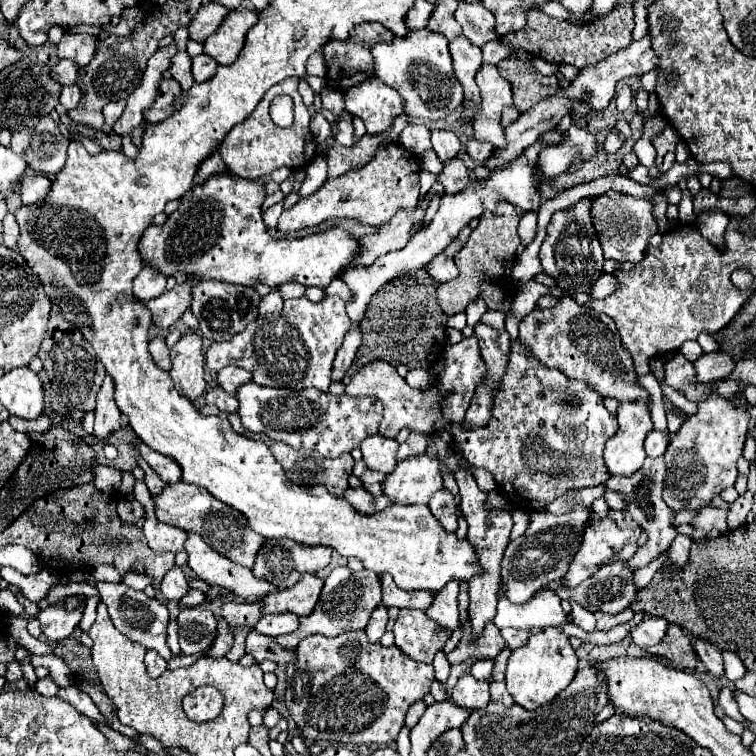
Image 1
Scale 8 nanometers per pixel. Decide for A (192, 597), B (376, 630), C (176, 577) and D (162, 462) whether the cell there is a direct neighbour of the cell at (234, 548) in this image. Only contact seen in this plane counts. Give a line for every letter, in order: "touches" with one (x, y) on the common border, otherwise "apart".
A: apart
B: apart
C: apart
D: touches (173, 483)

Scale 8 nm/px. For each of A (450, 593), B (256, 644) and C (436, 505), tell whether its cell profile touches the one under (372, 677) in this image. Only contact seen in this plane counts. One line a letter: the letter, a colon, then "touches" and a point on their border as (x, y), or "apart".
A: apart
B: touches (295, 660)
C: apart

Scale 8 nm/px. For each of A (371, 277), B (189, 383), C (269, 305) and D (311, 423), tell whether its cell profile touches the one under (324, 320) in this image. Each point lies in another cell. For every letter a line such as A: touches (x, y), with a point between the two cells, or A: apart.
A: touches (348, 315)
B: touches (205, 357)
C: touches (273, 312)
D: touches (287, 388)

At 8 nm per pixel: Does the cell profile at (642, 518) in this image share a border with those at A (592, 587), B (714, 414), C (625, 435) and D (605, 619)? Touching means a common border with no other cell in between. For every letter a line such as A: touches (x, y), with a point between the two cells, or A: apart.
A: touches (629, 567)
B: touches (663, 487)
C: touches (632, 473)
D: apart

